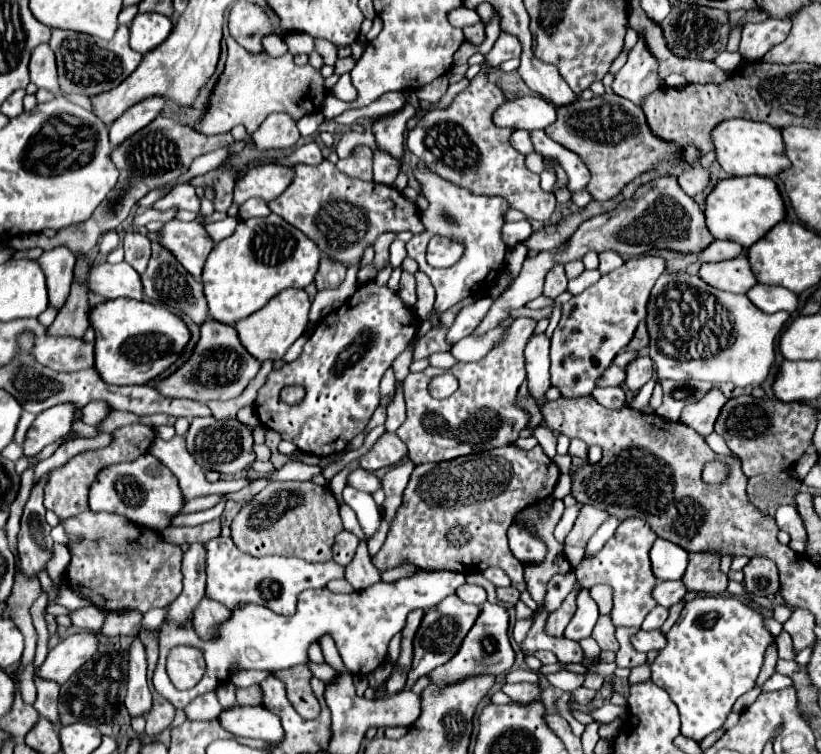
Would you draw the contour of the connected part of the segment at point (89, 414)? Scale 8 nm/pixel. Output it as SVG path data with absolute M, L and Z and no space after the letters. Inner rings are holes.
M91 401L91 405L83 407L83 423L97 425L109 415L109 411L111 407L107 405L107 401Z

